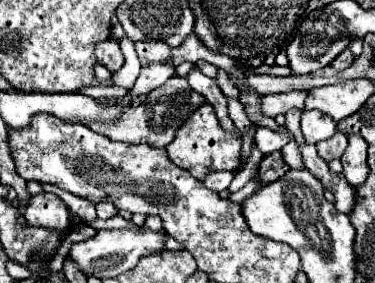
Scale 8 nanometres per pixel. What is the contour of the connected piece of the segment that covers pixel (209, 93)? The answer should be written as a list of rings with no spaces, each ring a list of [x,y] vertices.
[[[195,66],[195,68],[191,68],[191,72],[187,74],[187,82],[189,82],[189,86],[191,86],[195,92],[203,94],[205,100],[215,108],[215,114],[217,114],[217,118],[221,120],[221,126],[223,126],[227,132],[231,132],[231,134],[235,134],[235,136],[241,136],[241,132],[237,130],[237,126],[231,122],[231,118],[229,118],[229,114],[227,114],[227,98],[225,98],[223,92],[219,90],[215,78],[209,78],[209,76],[201,74],[201,70]]]

